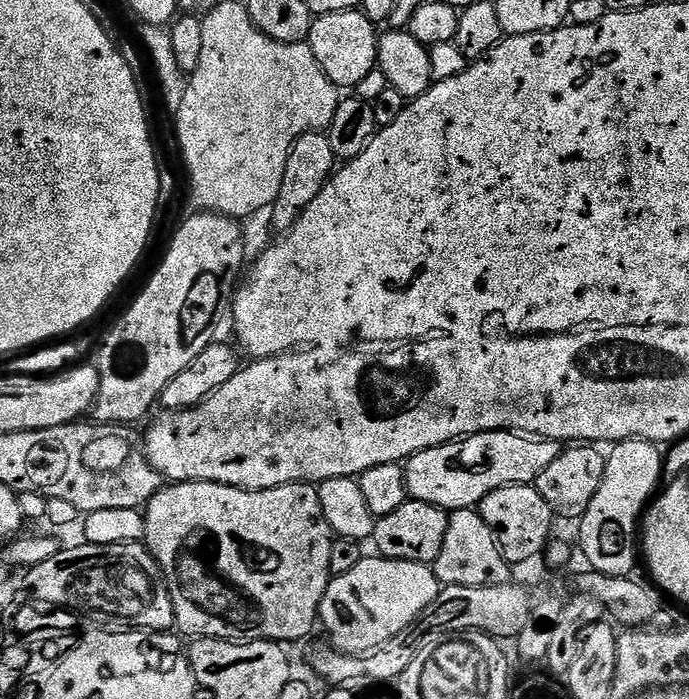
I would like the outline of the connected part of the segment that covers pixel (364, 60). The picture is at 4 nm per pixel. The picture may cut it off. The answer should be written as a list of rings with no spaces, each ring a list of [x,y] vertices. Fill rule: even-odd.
[[[353,10],[315,17],[306,42],[314,58],[318,58],[318,66],[322,66],[326,78],[330,78],[337,89],[355,90],[358,82],[366,78],[366,74],[377,71],[376,55],[380,45],[378,28],[370,23],[363,11]]]

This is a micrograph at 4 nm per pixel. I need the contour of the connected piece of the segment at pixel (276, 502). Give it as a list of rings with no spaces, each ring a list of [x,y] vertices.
[[[185,480],[183,482],[172,482],[167,486],[161,487],[158,494],[154,494],[154,498],[143,509],[144,514],[144,539],[148,553],[158,562],[158,566],[164,572],[164,580],[168,583],[170,590],[170,598],[174,602],[174,614],[176,615],[176,628],[179,629],[185,637],[188,638],[211,638],[214,640],[230,640],[233,642],[244,642],[247,640],[271,640],[273,642],[285,642],[284,640],[300,640],[303,636],[308,636],[312,632],[312,627],[317,627],[318,617],[320,615],[320,603],[328,589],[328,581],[330,579],[330,546],[334,539],[332,527],[326,522],[326,518],[322,514],[322,506],[320,505],[319,491],[313,485],[307,482],[298,484],[283,484],[277,488],[263,488],[261,492],[247,492],[244,488],[235,488],[234,486],[226,486],[225,484],[215,484],[214,482],[202,482],[201,480]]]

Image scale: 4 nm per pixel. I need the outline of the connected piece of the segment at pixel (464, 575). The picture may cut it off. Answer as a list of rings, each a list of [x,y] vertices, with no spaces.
[[[463,508],[448,513],[446,539],[442,542],[442,550],[431,565],[431,570],[441,585],[450,584],[483,584],[502,586],[513,583],[513,565],[504,557],[504,551],[496,540],[494,530],[486,526],[476,508]]]

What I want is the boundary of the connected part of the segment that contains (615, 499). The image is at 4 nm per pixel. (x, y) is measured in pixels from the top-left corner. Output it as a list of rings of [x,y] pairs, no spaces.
[[[621,440],[613,448],[616,449],[612,453],[610,451],[607,453],[604,462],[602,486],[598,494],[594,494],[594,502],[590,502],[586,514],[578,521],[580,548],[595,571],[607,576],[626,576],[633,571],[631,568],[636,564],[636,556],[638,560],[638,533],[642,528],[642,517],[650,501],[657,495],[656,487],[659,486],[660,476],[662,477],[665,471],[665,457],[661,449],[651,444],[649,440]]]

